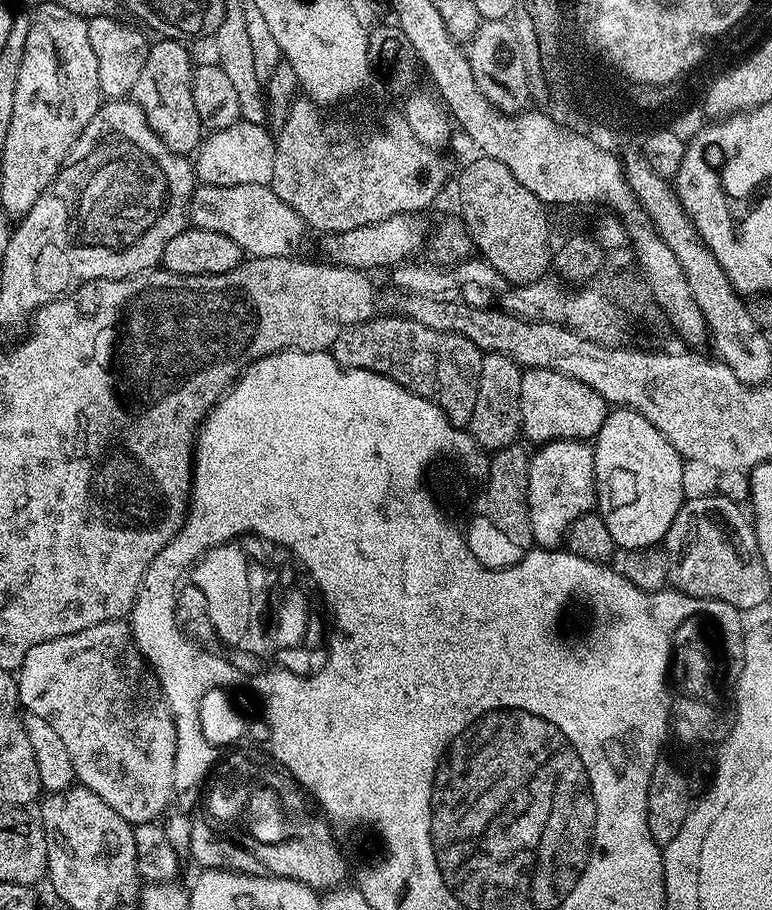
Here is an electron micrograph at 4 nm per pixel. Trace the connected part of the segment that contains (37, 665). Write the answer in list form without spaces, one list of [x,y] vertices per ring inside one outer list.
[[[123,619],[107,620],[98,626],[78,630],[78,634],[66,634],[62,638],[38,642],[38,646],[33,646],[30,649],[30,654],[26,654],[26,658],[20,663],[16,689],[20,691],[21,709],[25,713],[42,718],[58,733],[58,738],[62,738],[62,743],[66,745],[66,750],[70,753],[70,762],[76,771],[76,780],[83,787],[98,794],[98,798],[102,798],[102,802],[106,802],[106,806],[110,806],[110,810],[122,814],[122,818],[133,826],[151,824],[157,818],[165,815],[166,809],[164,810],[164,807],[171,802],[172,796],[174,797],[172,775],[176,761],[176,722],[172,719],[163,694],[160,693],[160,685],[157,684],[156,677],[152,675],[143,654],[140,653],[134,642],[131,627]]]

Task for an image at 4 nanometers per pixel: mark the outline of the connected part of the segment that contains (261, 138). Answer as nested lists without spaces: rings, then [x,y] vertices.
[[[239,119],[234,126],[226,126],[226,130],[218,130],[217,132],[209,131],[201,139],[200,147],[194,153],[194,171],[200,184],[213,184],[223,188],[239,184],[271,185],[275,153],[276,142],[273,133],[264,124],[255,124]]]

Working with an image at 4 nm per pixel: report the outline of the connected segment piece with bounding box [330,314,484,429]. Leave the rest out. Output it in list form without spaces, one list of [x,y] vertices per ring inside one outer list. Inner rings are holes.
[[[377,314],[366,322],[358,322],[342,334],[331,346],[331,354],[341,369],[357,368],[358,370],[370,370],[374,374],[382,374],[398,386],[426,398],[438,410],[442,410],[444,417],[455,428],[467,429],[470,418],[474,414],[474,402],[478,402],[478,378],[482,378],[482,358],[484,353],[470,338],[462,338],[462,334],[443,332],[442,330],[430,330],[430,326],[422,326],[418,322],[409,320],[408,317],[399,314],[383,316]]]

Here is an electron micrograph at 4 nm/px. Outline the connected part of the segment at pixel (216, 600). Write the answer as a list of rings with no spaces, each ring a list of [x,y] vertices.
[[[236,536],[226,543],[206,546],[192,555],[189,566],[186,567],[186,576],[191,583],[202,581],[206,594],[207,617],[212,621],[213,635],[219,640],[237,643],[243,636],[251,618],[250,590],[252,577],[250,564],[241,557],[242,550],[246,549],[249,540],[244,536]]]

